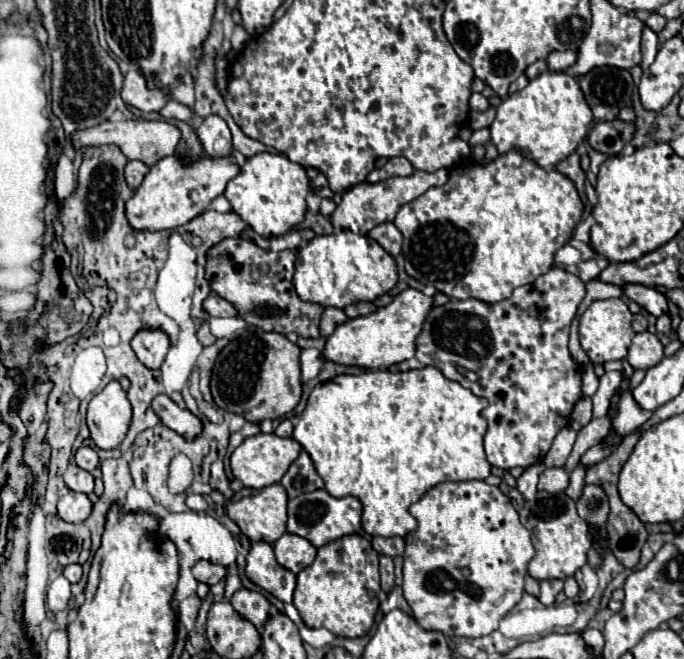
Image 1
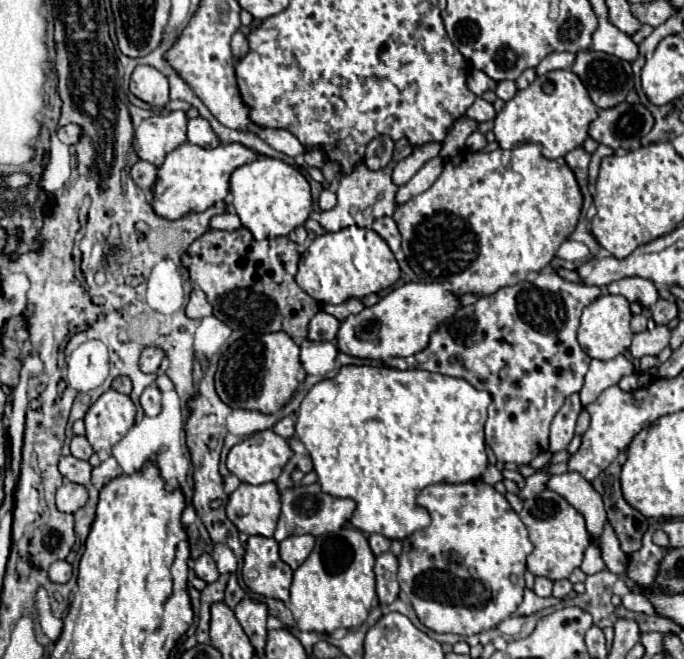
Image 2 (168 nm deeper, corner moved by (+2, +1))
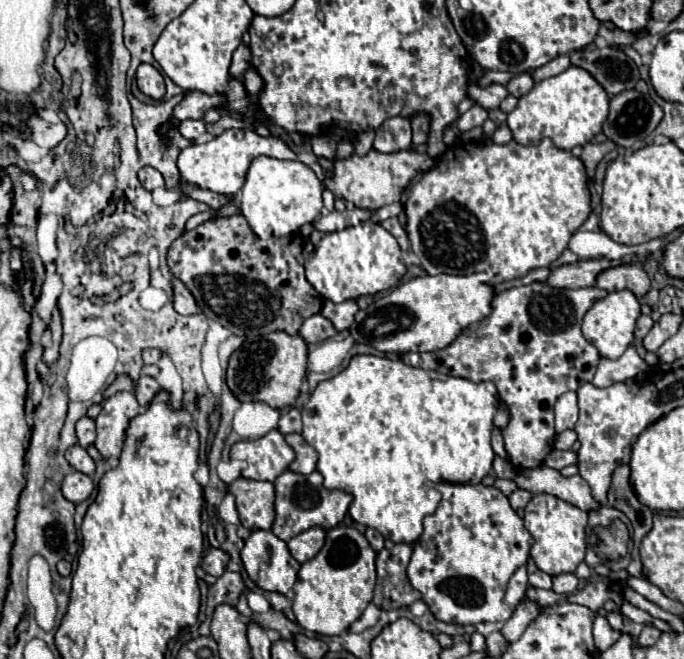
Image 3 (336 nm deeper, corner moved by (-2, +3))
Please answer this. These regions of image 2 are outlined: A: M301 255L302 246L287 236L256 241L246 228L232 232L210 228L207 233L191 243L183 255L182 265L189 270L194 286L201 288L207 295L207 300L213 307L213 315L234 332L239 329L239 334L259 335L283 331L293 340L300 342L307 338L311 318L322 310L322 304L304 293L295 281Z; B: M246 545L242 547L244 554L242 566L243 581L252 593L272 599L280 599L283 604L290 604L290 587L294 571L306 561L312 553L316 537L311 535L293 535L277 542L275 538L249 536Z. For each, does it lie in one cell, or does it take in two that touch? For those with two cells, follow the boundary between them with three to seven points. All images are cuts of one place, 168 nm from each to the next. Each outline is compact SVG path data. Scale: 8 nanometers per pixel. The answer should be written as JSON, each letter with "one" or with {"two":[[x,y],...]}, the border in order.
{"A":"one","B":{"two":[[278,542],[278,555],[293,572]]}}

